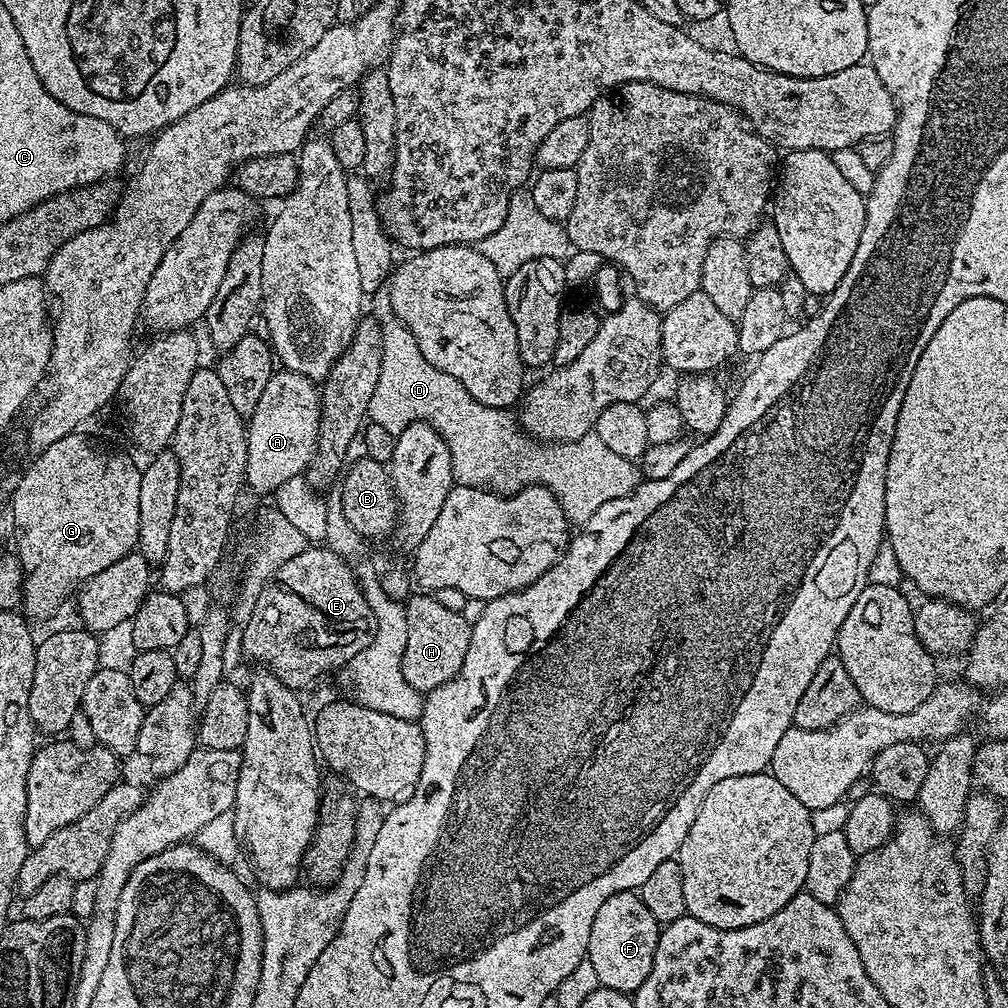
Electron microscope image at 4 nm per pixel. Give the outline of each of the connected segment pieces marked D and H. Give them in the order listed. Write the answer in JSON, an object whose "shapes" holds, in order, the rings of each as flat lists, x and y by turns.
{"shapes":[[[384,286,370,296,371,317,382,330,382,374,378,374,378,386,374,390,374,398,370,398,367,419,371,423,398,434,406,430,406,426,424,420,444,439,446,446,450,446,452,479,456,484,486,488,501,494,521,492,524,488,540,484,555,494,569,521,576,526,587,524,598,506,606,506,606,502,614,502,614,498,629,496,641,483,642,476,637,465,622,458,622,454,614,454,614,450,607,448,602,438,594,434,584,436,581,440,545,442,524,431,515,411,482,406,482,402,475,400,470,390,458,382,458,378,430,366,430,362,422,358,422,350,418,350,418,342,414,342,414,334,410,334,408,327,394,312,390,294,391,287]],[[420,595,424,596,412,596,406,600,404,613,408,629,406,650,402,654,402,674,416,692,427,694,453,680,462,670,462,662,466,662,466,650,470,650,472,624,464,612,455,612,442,606,435,595]]]}

